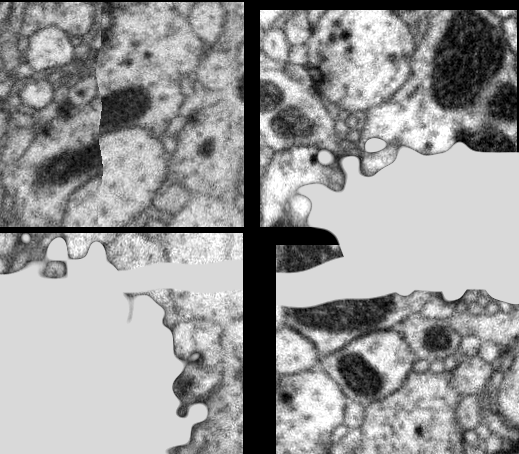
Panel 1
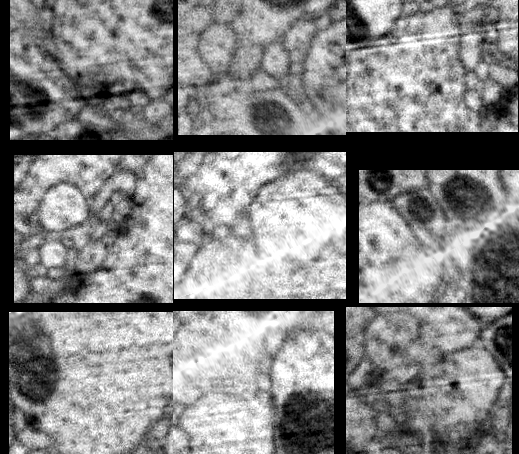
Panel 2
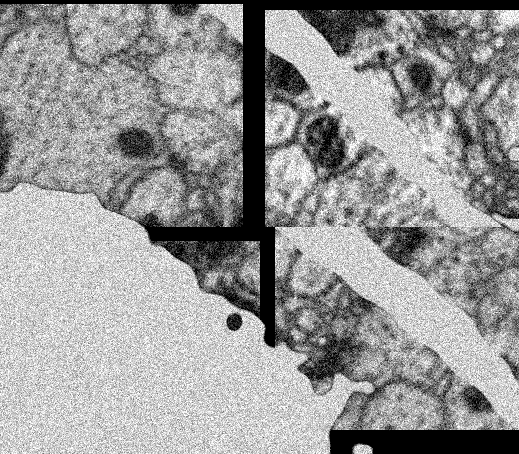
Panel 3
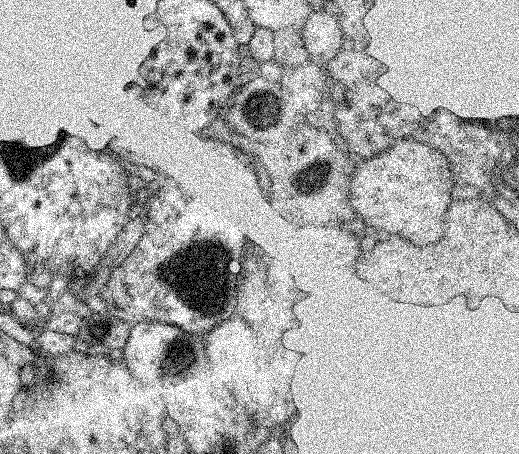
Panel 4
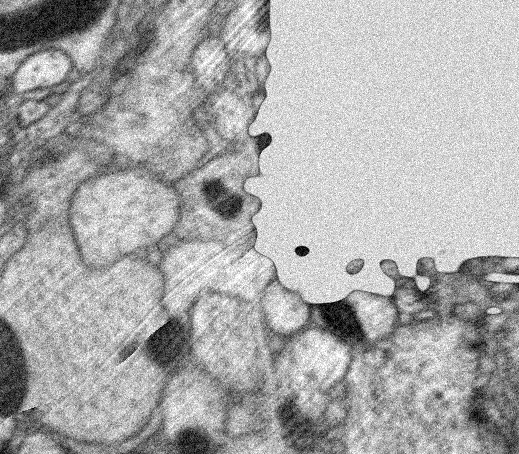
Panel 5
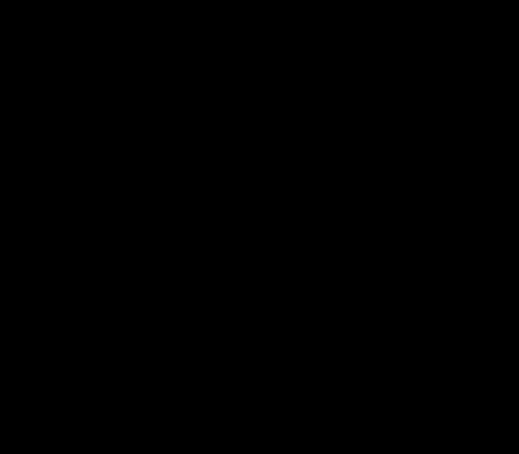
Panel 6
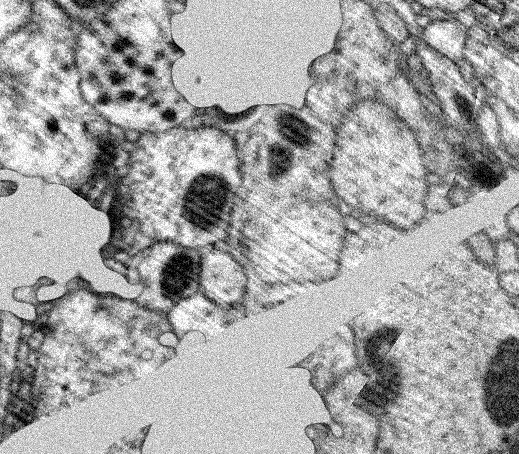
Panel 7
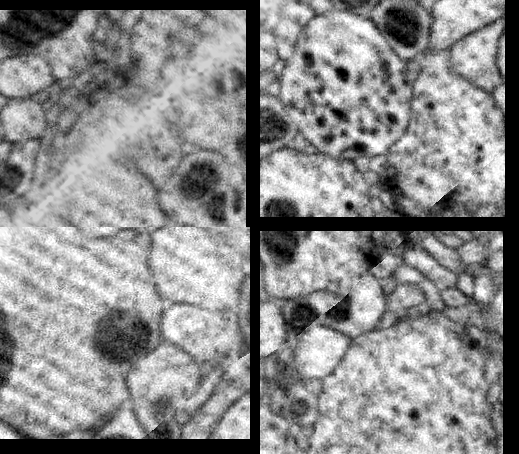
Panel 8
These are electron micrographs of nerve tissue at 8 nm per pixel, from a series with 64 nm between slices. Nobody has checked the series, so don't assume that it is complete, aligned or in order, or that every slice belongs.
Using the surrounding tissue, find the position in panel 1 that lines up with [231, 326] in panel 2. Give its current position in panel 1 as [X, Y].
[233, 113]

